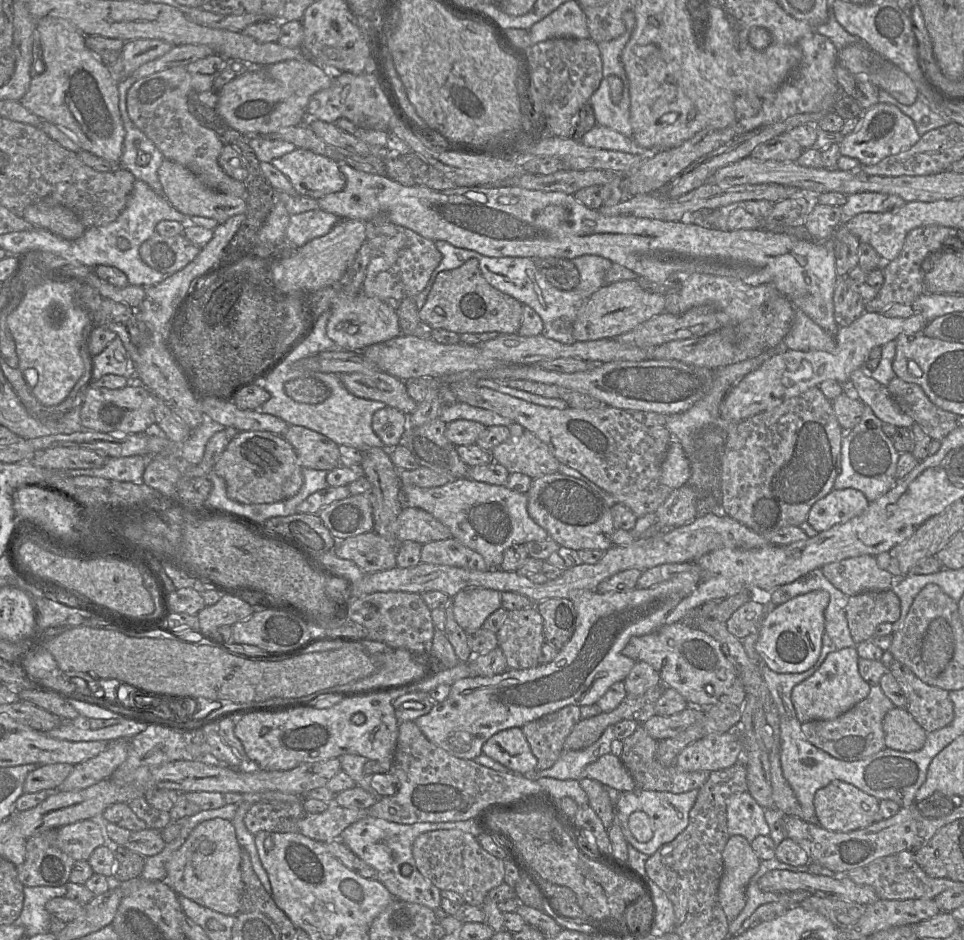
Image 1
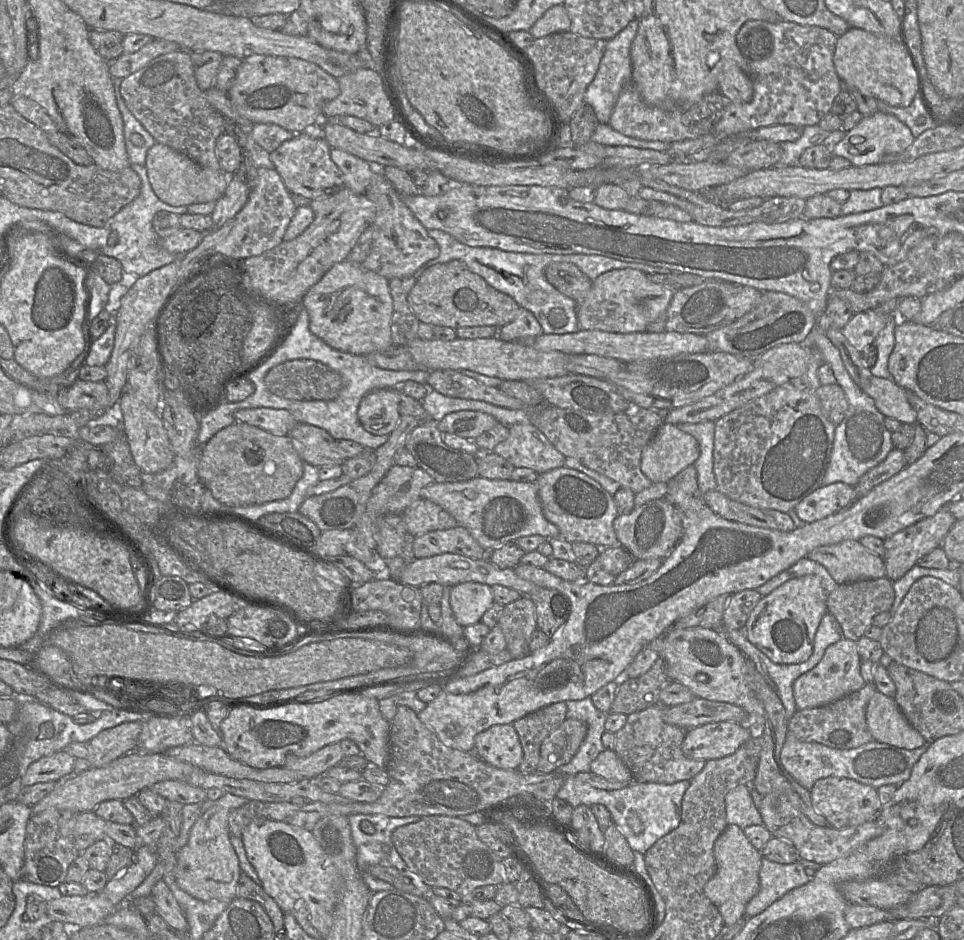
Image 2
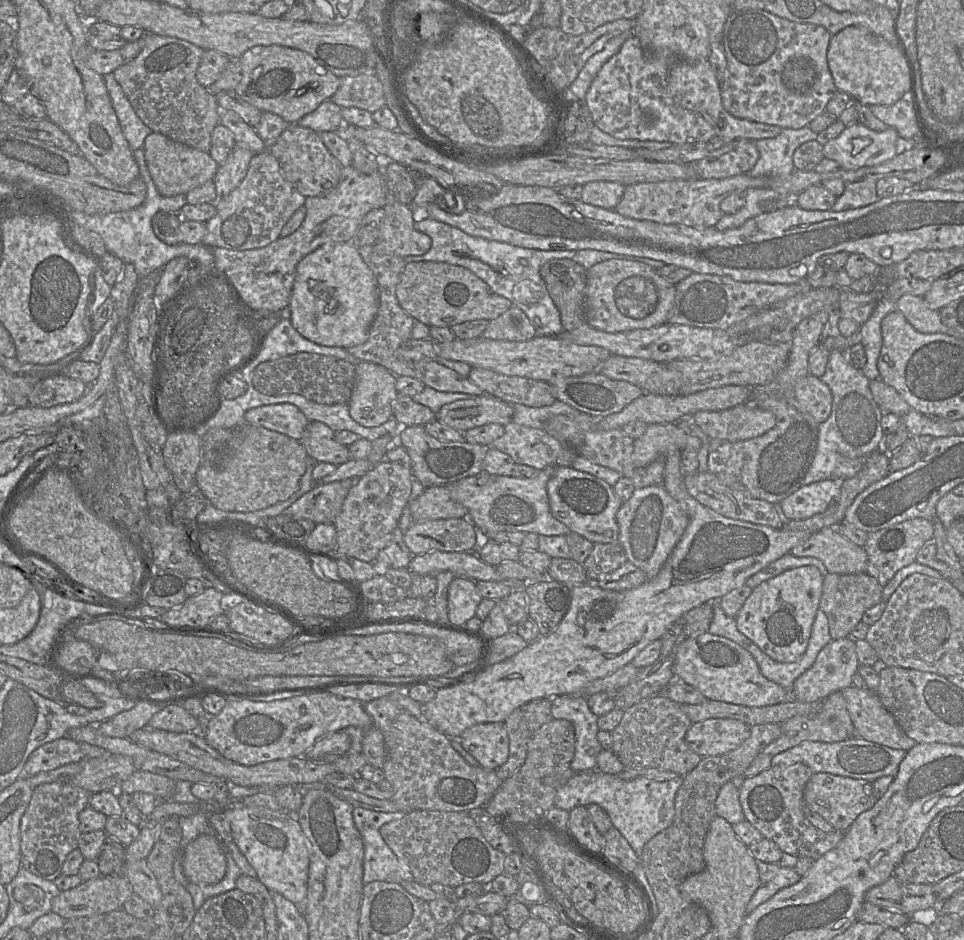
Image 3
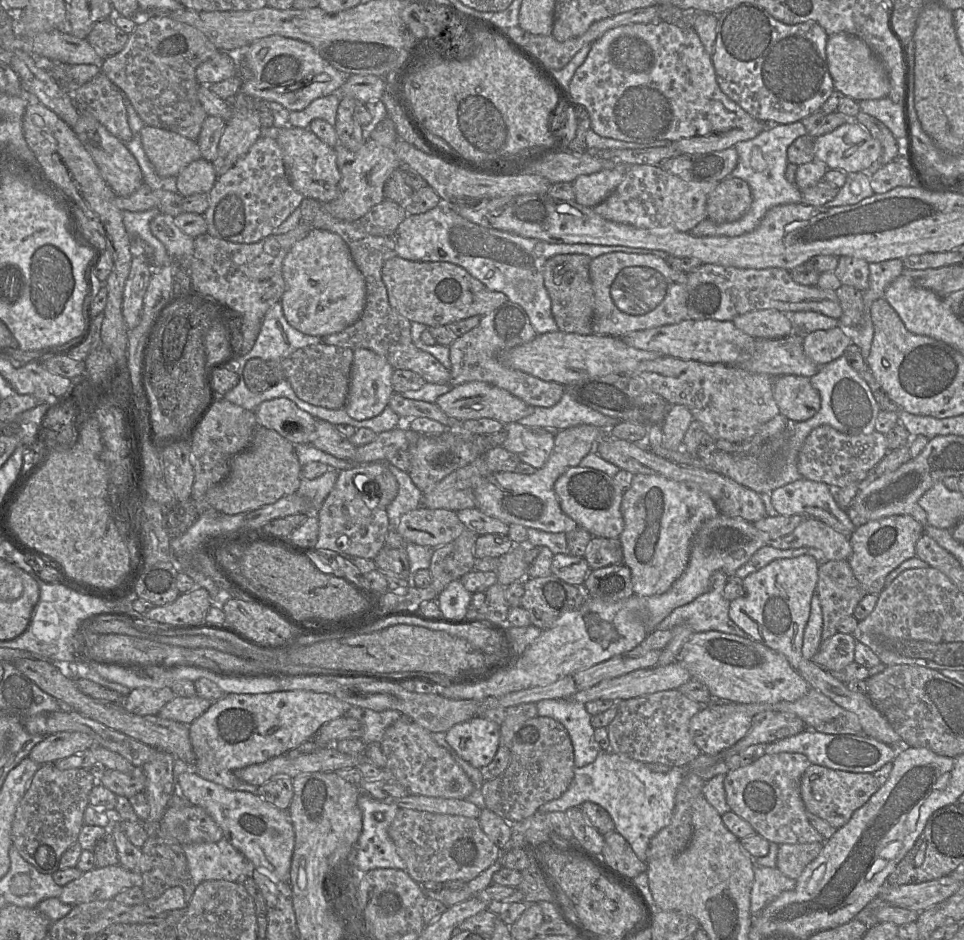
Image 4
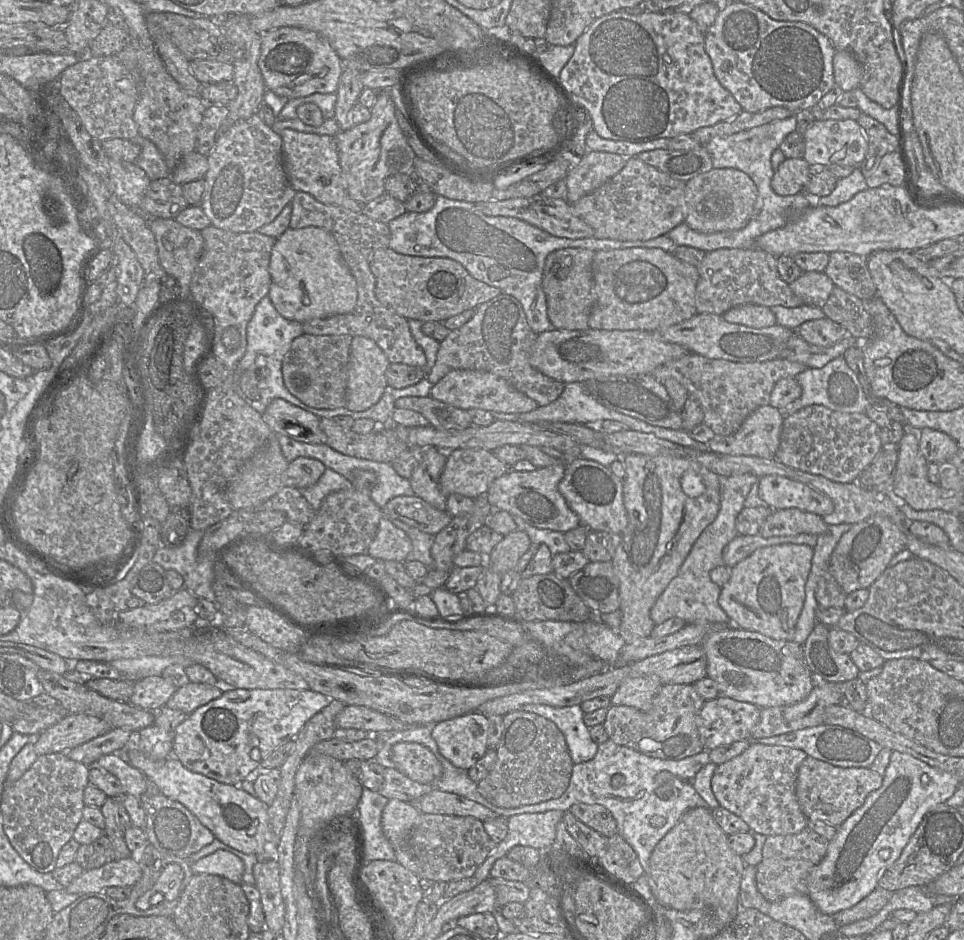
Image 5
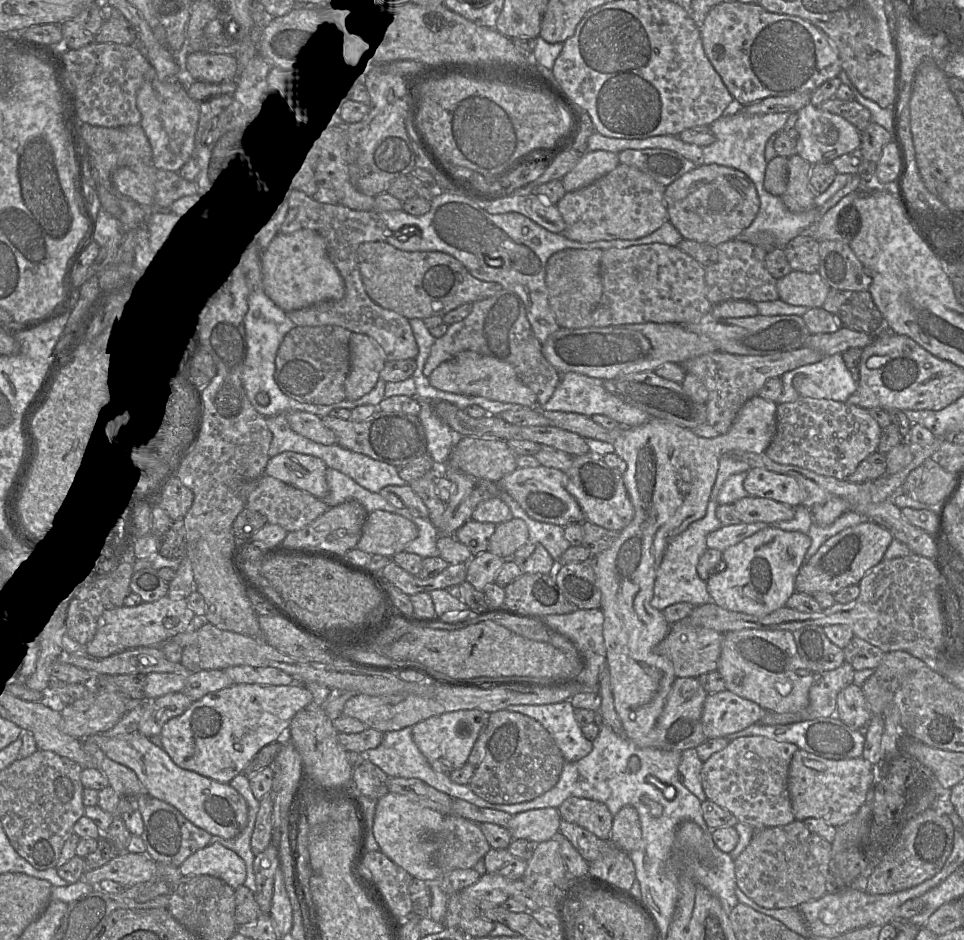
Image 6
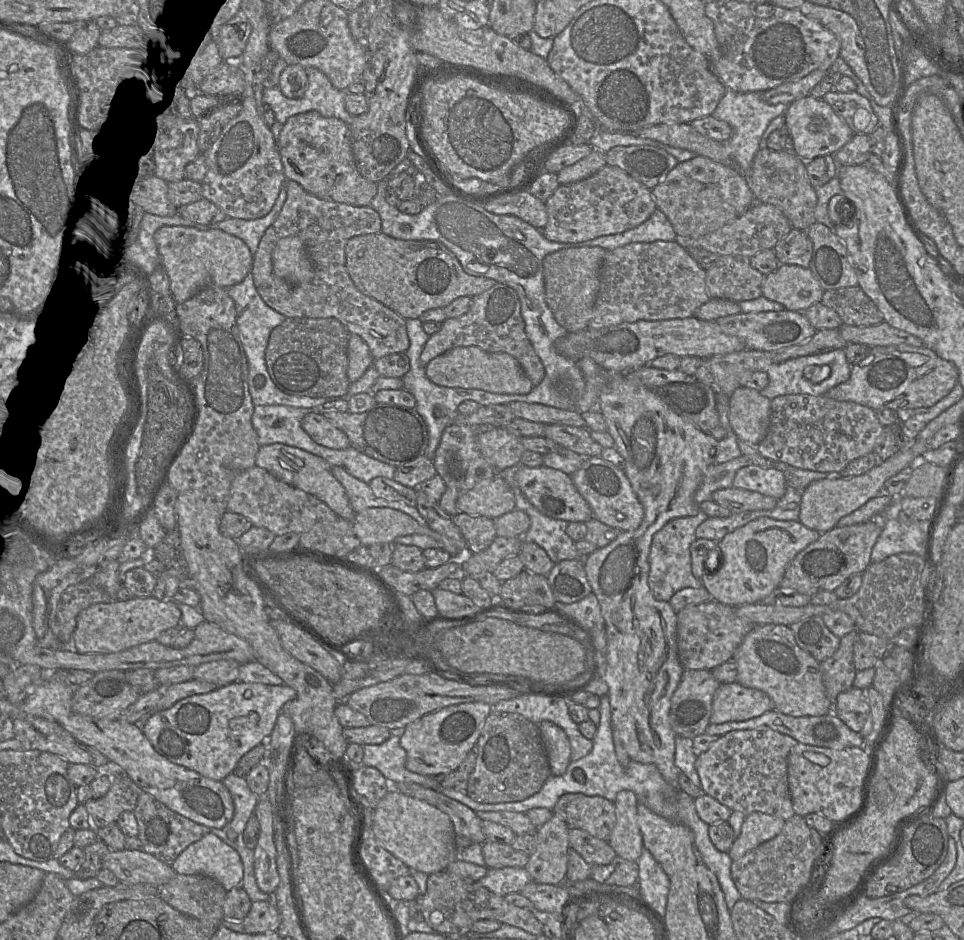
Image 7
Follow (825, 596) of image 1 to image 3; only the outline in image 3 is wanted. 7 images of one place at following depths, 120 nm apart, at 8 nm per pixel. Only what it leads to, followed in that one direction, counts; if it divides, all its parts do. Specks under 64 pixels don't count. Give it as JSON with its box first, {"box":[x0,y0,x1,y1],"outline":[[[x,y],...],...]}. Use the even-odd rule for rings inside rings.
{"box":[735,566,823,662],"outline":[[[816,566],[788,569],[752,589],[735,618],[736,627],[773,660],[796,662],[807,648],[822,588],[823,576]]]}

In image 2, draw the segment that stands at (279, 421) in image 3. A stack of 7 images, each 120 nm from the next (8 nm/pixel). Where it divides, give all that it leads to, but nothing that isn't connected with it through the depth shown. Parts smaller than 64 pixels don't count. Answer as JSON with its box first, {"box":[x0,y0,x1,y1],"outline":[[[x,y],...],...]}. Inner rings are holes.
{"box":[234,407,298,436],"outline":[[[267,407],[237,410],[234,418],[236,422],[259,427],[276,436],[289,436],[298,423],[288,410]]]}

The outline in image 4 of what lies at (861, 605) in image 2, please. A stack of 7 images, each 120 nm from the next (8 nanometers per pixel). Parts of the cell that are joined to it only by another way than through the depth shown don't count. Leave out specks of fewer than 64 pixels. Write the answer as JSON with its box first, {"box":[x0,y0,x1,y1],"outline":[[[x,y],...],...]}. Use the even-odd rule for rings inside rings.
{"box":[817,560,867,640],"outline":[[[822,560],[818,566],[817,594],[822,609],[822,638],[827,640],[838,632],[839,621],[853,612],[859,601],[867,594],[855,577],[851,566],[846,560]]]}

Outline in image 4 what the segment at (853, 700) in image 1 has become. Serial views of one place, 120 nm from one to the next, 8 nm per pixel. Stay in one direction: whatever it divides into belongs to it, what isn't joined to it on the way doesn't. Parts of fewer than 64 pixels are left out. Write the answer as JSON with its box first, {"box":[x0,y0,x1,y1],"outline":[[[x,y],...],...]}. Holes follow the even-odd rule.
{"box":[811,631,856,673],"outline":[[[838,631],[822,642],[811,660],[831,673],[841,671],[854,661],[855,643],[856,639],[852,634]]]}

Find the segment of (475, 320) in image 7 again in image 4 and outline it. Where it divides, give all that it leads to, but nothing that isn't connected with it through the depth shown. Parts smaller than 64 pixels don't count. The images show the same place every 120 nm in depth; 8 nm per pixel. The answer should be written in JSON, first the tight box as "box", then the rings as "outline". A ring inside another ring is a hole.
{"box":[449,300,564,407],"outline":[[[507,300],[492,312],[483,315],[480,323],[458,336],[449,346],[451,361],[449,384],[455,386],[470,381],[481,381],[510,392],[533,407],[551,407],[557,404],[564,386],[553,381],[544,381],[523,371],[511,368],[501,361],[501,354],[511,348],[533,340],[536,332],[525,310]]]}

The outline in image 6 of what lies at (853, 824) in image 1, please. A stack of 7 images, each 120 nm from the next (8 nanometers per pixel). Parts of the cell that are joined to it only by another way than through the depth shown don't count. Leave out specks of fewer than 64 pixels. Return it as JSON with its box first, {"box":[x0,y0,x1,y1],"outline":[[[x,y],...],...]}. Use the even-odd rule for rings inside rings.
{"box":[789,749,880,827],"outline":[[[798,749],[789,768],[789,793],[794,816],[804,821],[818,818],[839,827],[850,821],[868,800],[880,769],[863,756],[833,760]]]}

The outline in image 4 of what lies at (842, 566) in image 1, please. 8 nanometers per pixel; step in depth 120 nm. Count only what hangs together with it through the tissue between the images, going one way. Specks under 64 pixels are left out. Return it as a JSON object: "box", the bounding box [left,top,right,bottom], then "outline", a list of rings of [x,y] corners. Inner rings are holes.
{"box":[769,516,852,561],"outline":[[[806,516],[790,534],[773,540],[769,545],[781,549],[816,548],[822,551],[824,560],[848,561],[852,552],[848,536],[811,516]]]}

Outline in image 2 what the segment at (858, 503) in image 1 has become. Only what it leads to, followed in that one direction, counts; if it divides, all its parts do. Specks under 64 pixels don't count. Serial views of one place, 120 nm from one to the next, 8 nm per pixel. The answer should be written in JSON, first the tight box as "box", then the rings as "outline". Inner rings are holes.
{"box":[794,482,857,523],"outline":[[[835,482],[816,489],[799,502],[794,512],[801,520],[812,523],[850,506],[857,498],[854,487]]]}

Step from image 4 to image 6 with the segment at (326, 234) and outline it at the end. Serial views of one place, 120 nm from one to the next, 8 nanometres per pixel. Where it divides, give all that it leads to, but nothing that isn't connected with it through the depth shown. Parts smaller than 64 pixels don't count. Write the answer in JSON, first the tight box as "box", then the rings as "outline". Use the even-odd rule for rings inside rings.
{"box":[261,229,344,312],"outline":[[[299,229],[290,234],[278,234],[261,249],[263,289],[266,295],[283,311],[290,312],[327,300],[339,300],[344,296],[344,281],[328,256],[325,239],[317,231]]]}

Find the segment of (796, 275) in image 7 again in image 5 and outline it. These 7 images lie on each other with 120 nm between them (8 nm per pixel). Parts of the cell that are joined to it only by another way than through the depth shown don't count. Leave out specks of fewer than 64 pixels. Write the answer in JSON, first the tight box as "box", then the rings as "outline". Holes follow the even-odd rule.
{"box":[789,272,834,307],"outline":[[[804,272],[789,286],[803,304],[819,307],[825,303],[834,288],[824,272]]]}

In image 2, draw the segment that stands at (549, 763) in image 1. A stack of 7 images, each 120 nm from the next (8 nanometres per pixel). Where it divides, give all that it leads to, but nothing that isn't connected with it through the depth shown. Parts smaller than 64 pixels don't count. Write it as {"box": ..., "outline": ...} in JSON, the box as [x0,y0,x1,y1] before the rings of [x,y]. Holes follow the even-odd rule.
{"box":[512,702,567,774],"outline":[[[557,702],[512,723],[523,749],[523,760],[517,769],[518,772],[522,774],[537,772],[541,745],[567,719],[566,713],[566,702]]]}

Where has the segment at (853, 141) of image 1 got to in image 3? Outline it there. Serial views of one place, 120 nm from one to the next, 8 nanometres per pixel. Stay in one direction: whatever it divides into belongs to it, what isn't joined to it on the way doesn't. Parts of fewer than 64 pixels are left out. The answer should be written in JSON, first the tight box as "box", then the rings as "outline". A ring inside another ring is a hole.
{"box":[823,122,899,170],"outline":[[[857,122],[847,126],[837,138],[828,141],[823,146],[823,155],[847,170],[876,166],[898,154],[899,138],[894,128],[876,132]]]}

